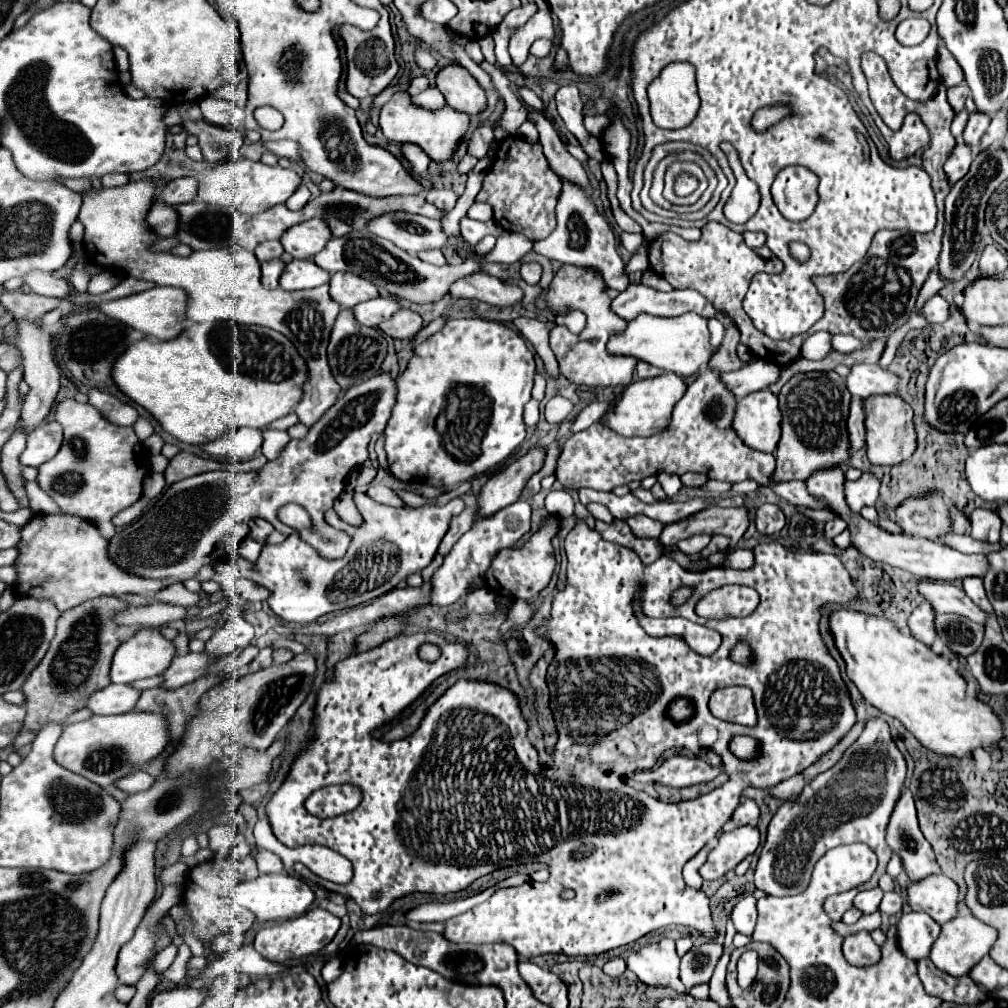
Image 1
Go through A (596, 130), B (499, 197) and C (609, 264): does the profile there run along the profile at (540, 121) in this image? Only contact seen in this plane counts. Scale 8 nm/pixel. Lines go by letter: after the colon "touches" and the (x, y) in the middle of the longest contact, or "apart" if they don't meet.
A: apart
B: touches (548, 162)
C: touches (576, 185)

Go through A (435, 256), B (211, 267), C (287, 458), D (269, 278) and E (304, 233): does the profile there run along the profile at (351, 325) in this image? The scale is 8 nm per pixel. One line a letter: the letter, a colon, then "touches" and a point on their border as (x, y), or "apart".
A: apart
B: touches (326, 353)
C: touches (361, 381)
D: apart
E: apart

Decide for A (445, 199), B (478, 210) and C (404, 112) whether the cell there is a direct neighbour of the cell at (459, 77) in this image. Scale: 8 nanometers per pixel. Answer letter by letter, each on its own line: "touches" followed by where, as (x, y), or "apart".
A: apart
B: apart
C: touches (457, 110)

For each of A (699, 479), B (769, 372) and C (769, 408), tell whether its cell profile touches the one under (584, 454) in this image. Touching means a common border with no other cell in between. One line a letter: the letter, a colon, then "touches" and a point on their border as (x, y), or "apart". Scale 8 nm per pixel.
A: touches (696, 472)
B: touches (728, 388)
C: touches (741, 439)

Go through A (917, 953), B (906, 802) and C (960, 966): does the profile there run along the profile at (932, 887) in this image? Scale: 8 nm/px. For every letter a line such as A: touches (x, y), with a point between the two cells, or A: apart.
A: touches (929, 916)
B: touches (925, 877)
C: touches (948, 920)

